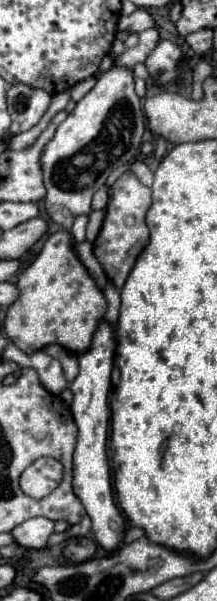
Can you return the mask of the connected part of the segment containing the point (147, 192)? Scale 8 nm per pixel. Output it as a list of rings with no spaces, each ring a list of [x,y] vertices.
[[[132,171],[122,173],[122,177],[112,185],[112,199],[106,209],[106,219],[100,235],[94,241],[94,255],[102,263],[116,289],[122,289],[132,265],[136,263],[136,257],[144,251],[144,245],[148,245],[148,227],[144,225],[148,205],[152,205],[152,189],[142,185]]]

